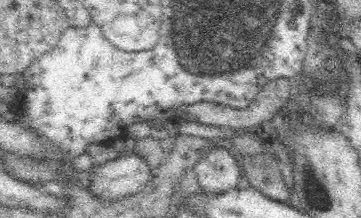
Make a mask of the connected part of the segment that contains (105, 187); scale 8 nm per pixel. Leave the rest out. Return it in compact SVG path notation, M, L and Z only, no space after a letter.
M136 151L133 153L122 153L118 158L109 160L92 169L93 179L91 179L91 192L97 196L103 196L105 200L116 200L130 195L135 195L145 189L145 185L153 181L156 170L149 168L149 163Z

